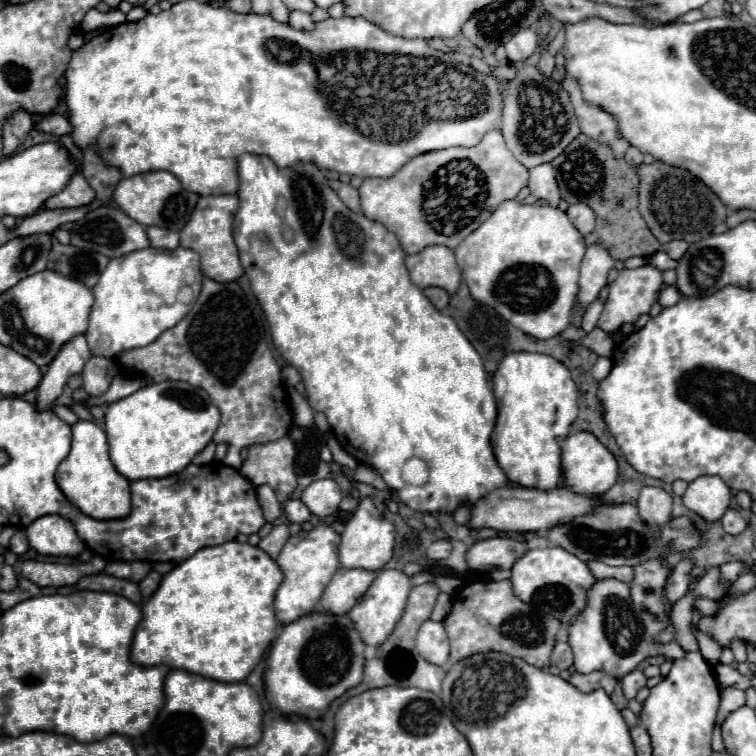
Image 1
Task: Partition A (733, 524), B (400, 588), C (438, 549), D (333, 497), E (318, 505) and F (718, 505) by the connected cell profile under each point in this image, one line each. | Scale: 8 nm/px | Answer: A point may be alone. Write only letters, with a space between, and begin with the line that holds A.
A
B
C
D E
F

